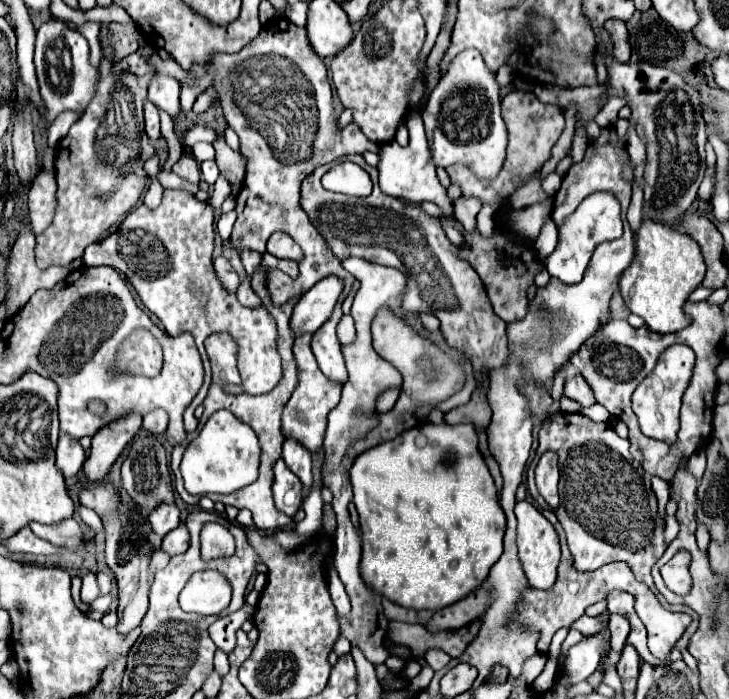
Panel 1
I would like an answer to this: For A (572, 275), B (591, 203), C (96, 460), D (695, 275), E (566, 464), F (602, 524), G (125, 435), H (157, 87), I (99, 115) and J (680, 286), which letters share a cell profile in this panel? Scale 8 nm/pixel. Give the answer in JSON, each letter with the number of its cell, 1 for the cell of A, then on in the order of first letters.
{"A":1,"B":1,"C":2,"D":3,"E":4,"F":4,"G":2,"H":5,"I":6,"J":3}

